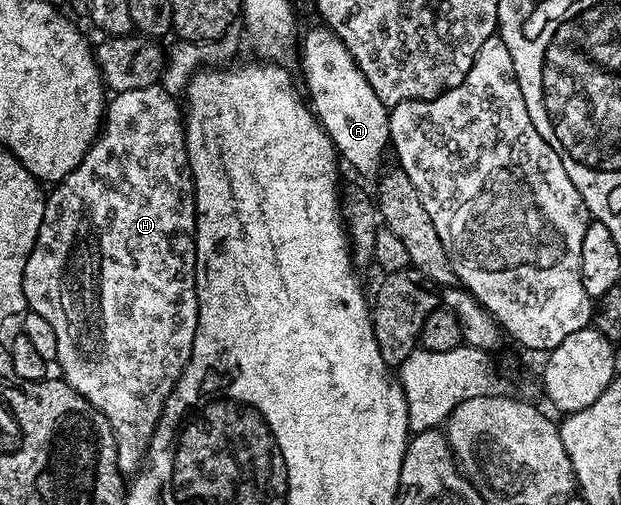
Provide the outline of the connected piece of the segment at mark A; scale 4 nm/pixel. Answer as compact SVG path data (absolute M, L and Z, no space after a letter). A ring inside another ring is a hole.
M321 28L308 30L306 38L300 41L309 108L345 164L347 161L358 173L377 174L383 168L382 156L391 148L390 109L380 103L380 95L372 91L372 83L368 83L364 71L360 71L356 59L337 33Z

